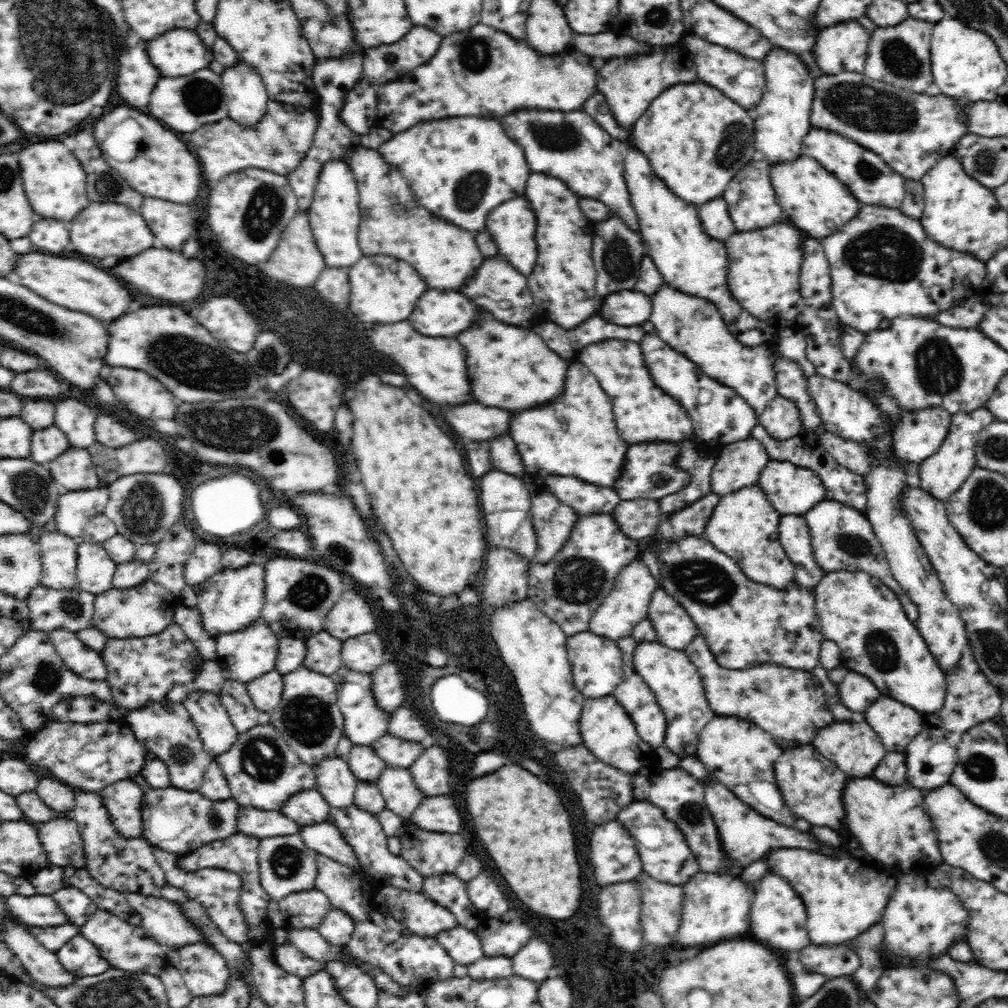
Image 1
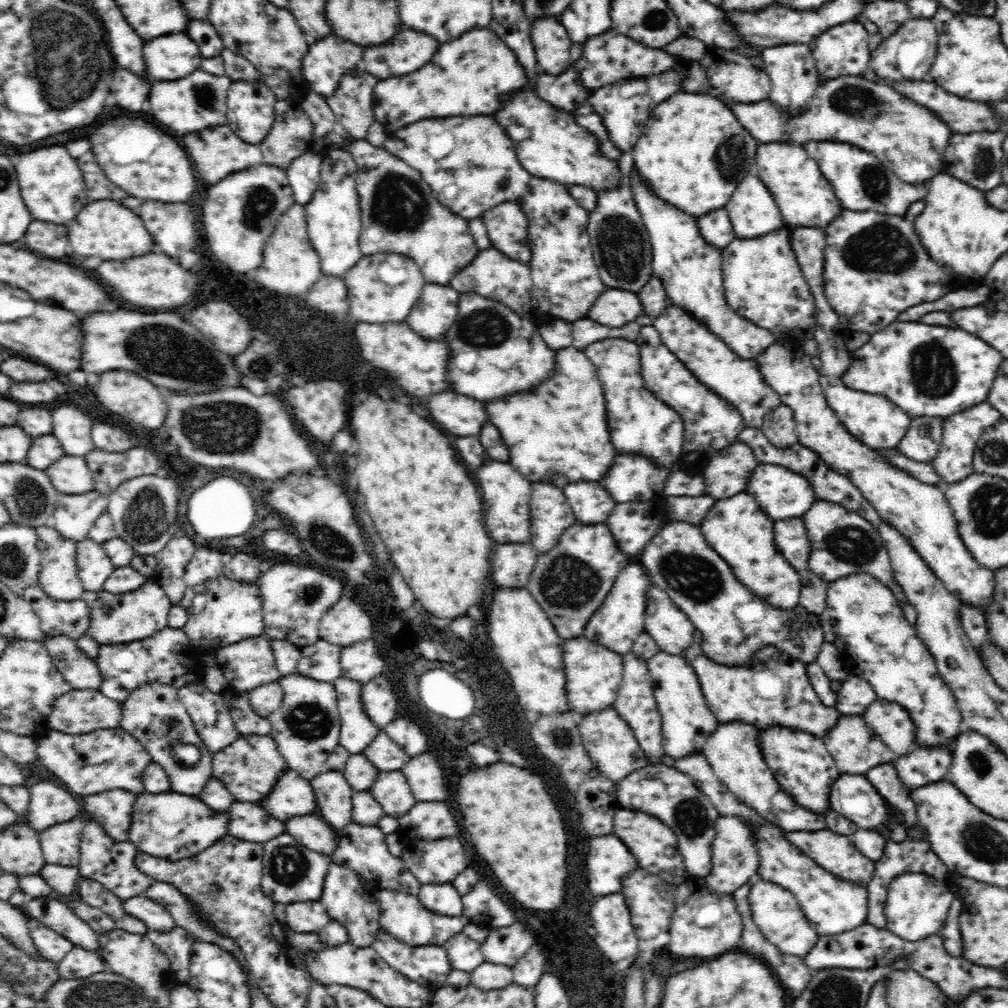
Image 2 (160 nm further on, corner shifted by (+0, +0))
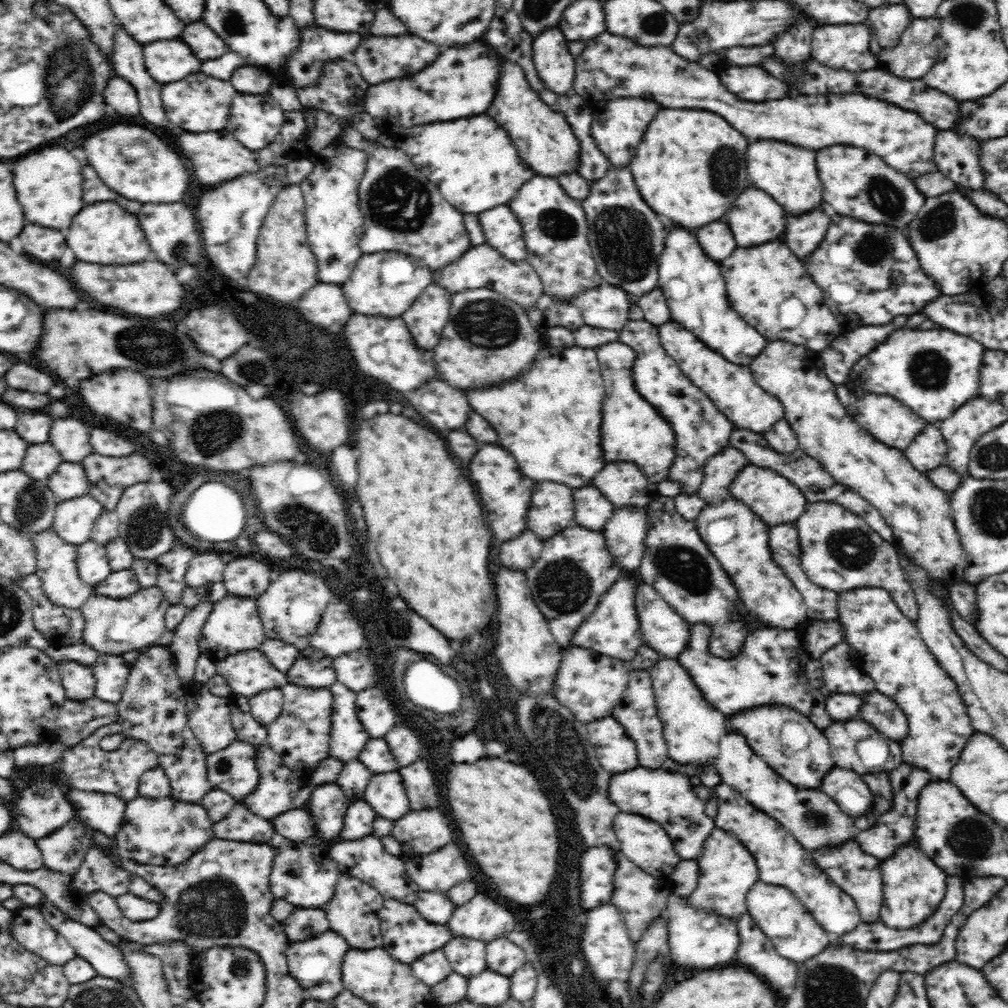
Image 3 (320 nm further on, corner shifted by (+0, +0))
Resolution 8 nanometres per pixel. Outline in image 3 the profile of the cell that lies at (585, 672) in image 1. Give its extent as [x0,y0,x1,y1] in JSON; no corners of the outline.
[553,646,630,723]

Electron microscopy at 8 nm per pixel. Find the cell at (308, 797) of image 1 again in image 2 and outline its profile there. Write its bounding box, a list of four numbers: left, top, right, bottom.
[262,768,317,820]

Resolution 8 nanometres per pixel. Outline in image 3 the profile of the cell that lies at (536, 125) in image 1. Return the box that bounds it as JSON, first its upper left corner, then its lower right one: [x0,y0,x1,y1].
[488,56,580,177]

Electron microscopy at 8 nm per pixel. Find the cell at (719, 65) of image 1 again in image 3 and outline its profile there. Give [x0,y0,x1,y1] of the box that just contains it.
[717,62,790,103]

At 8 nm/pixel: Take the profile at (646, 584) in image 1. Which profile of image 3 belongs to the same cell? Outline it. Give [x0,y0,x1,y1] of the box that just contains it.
[568,574,644,662]

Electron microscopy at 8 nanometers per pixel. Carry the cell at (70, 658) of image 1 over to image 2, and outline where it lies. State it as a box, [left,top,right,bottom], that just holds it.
[44,636,102,689]

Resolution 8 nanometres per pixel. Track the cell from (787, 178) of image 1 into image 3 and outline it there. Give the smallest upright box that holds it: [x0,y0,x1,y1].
[746,139,823,214]

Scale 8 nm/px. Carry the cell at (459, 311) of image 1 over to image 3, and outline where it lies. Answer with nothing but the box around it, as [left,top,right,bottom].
[402,286,450,350]

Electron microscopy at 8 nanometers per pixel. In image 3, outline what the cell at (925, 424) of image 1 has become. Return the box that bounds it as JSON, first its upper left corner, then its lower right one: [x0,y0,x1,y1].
[905,423,947,474]

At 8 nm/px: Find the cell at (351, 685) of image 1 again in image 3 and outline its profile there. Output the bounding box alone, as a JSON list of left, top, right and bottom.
[329,681,371,763]

